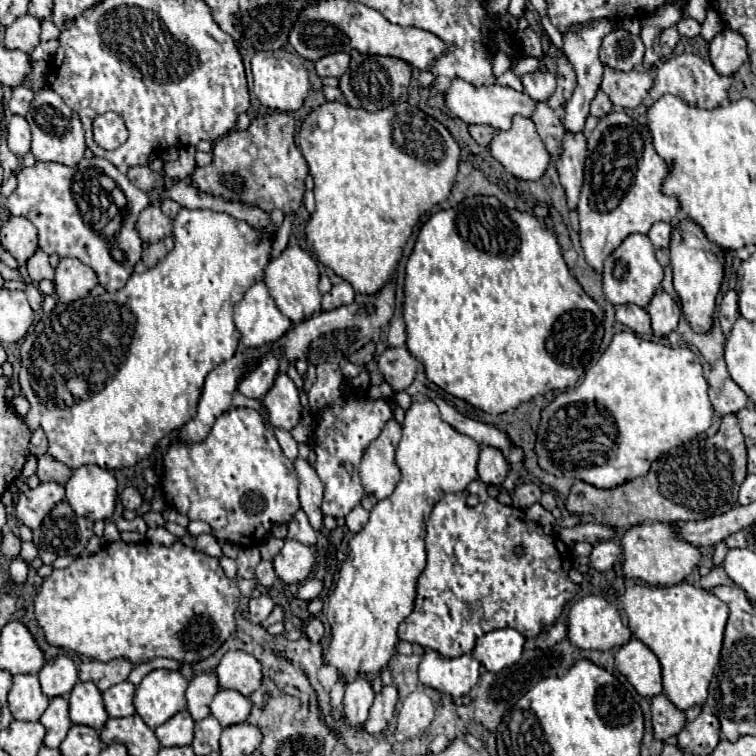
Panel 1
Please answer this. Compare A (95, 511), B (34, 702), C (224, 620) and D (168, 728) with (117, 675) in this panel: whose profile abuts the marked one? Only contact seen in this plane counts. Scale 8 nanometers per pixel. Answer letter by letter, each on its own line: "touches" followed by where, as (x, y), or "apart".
A: apart
B: apart
C: touches (110, 660)
D: apart

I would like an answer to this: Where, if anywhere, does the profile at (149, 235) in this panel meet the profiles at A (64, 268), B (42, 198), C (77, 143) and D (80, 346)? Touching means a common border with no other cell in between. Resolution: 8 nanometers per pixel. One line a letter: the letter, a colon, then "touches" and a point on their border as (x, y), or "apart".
A: apart
B: touches (137, 221)
C: apart
D: touches (172, 228)

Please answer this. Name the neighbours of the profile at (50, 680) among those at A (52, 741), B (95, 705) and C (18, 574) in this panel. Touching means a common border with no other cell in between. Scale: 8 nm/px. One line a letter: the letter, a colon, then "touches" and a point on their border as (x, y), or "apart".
A: touches (58, 696)
B: touches (71, 689)
C: apart

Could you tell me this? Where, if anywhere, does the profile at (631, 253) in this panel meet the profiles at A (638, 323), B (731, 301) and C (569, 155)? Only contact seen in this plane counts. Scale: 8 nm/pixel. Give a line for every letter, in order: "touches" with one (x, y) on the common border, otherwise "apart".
A: touches (631, 304)
B: apart
C: apart

